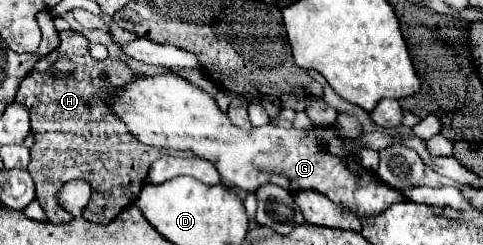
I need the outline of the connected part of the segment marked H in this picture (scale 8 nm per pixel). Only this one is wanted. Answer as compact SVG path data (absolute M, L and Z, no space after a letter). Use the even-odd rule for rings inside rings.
M60 32L60 40L60 46L34 66L16 92L16 102L30 110L36 140L30 148L32 162L28 172L36 184L36 200L52 224L74 218L56 200L58 188L74 178L84 178L92 186L92 198L82 210L82 218L94 224L108 224L122 208L136 202L150 164L158 156L168 154L168 150L144 146L136 136L128 134L124 122L112 114L110 94L124 90L124 86L140 74L116 58L94 60L88 54L88 40L78 32ZM60 58L68 58L74 64L72 74L66 78L54 78L54 64Z

